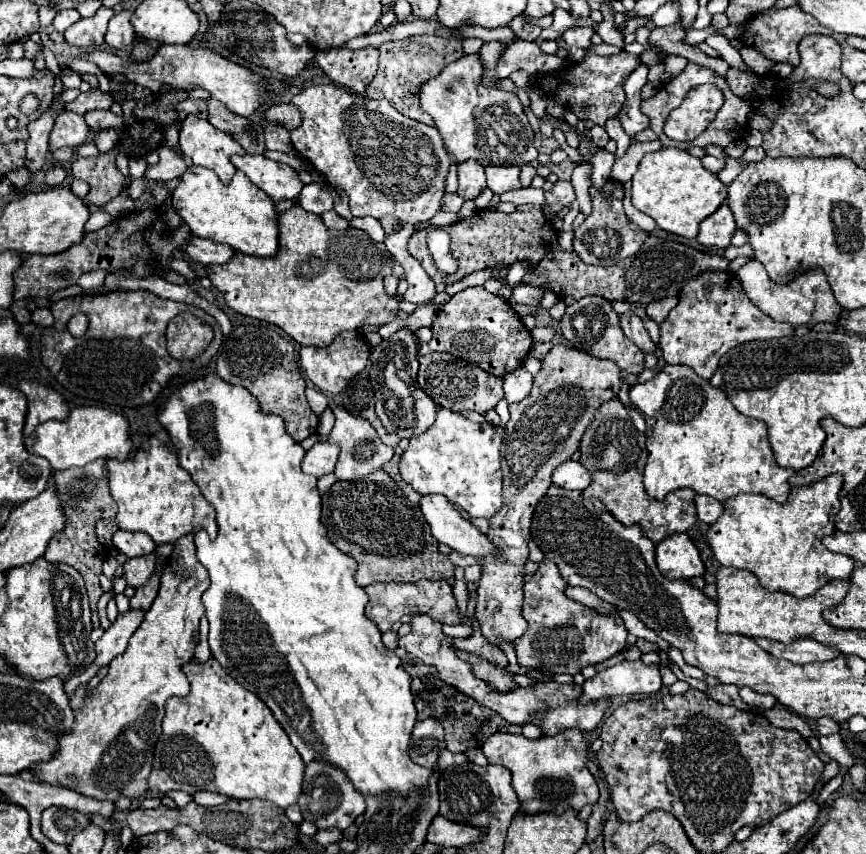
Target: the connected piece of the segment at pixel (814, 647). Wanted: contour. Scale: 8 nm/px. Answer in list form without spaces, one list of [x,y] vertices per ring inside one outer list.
[[[800,638],[798,642],[792,642],[788,646],[780,642],[768,642],[768,640],[756,640],[764,650],[768,650],[776,658],[790,660],[794,664],[808,664],[808,662],[826,662],[836,656],[840,656],[840,650],[834,646],[820,644],[812,638]]]

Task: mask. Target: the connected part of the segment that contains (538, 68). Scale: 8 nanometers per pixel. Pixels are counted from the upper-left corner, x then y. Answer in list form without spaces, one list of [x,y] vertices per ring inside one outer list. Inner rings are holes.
[[[520,40],[516,46],[510,46],[498,61],[496,70],[500,78],[508,78],[516,70],[524,70],[528,74],[538,74],[538,72],[556,72],[564,64],[562,58],[556,54],[544,54],[536,42],[526,42]]]

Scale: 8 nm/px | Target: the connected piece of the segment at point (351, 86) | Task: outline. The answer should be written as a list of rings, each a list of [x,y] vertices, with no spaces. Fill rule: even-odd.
[[[334,48],[328,52],[320,50],[314,60],[334,84],[356,94],[364,94],[378,68],[378,48],[364,48],[356,52],[346,48]]]

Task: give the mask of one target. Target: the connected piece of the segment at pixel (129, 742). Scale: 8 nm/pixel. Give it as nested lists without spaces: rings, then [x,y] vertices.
[[[186,534],[176,542],[174,552],[170,554],[166,568],[162,572],[160,592],[152,602],[150,610],[146,610],[144,622],[132,634],[126,652],[110,662],[108,674],[90,694],[86,694],[82,708],[74,710],[74,724],[66,734],[58,738],[56,754],[48,762],[40,762],[28,768],[38,778],[38,782],[64,786],[78,794],[110,802],[114,802],[118,796],[134,800],[148,792],[148,776],[152,770],[154,746],[160,736],[160,724],[164,718],[164,702],[170,696],[186,696],[190,692],[190,684],[184,678],[180,666],[194,656],[196,646],[192,642],[192,634],[198,630],[198,622],[204,616],[204,606],[200,598],[208,586],[210,578],[206,568],[198,562],[194,554],[192,534]]]

